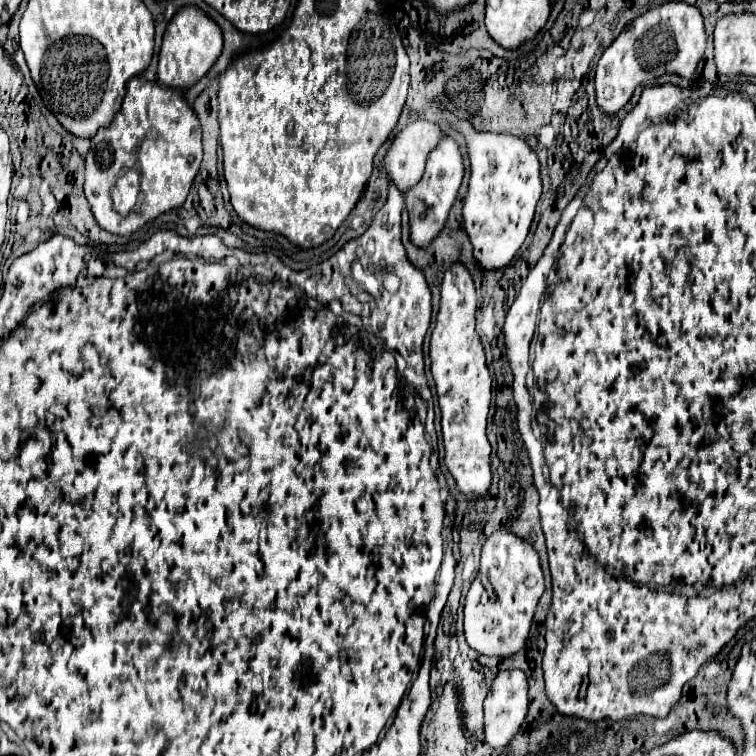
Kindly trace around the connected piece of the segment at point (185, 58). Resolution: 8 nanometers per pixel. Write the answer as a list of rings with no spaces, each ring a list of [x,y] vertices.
[[[184,6],[174,14],[164,32],[158,56],[158,80],[168,88],[190,88],[212,68],[212,64],[220,56],[220,50],[222,50],[220,26],[200,8]]]

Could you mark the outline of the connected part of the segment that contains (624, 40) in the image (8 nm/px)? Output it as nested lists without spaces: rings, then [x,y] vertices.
[[[666,2],[638,16],[606,48],[596,68],[596,104],[604,114],[618,114],[632,98],[636,86],[646,84],[666,72],[692,78],[706,48],[706,30],[702,14],[686,2]]]

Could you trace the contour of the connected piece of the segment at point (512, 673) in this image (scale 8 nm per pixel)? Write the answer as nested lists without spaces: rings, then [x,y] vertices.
[[[500,670],[484,700],[484,738],[494,750],[502,750],[518,734],[528,712],[528,684],[522,670]]]

